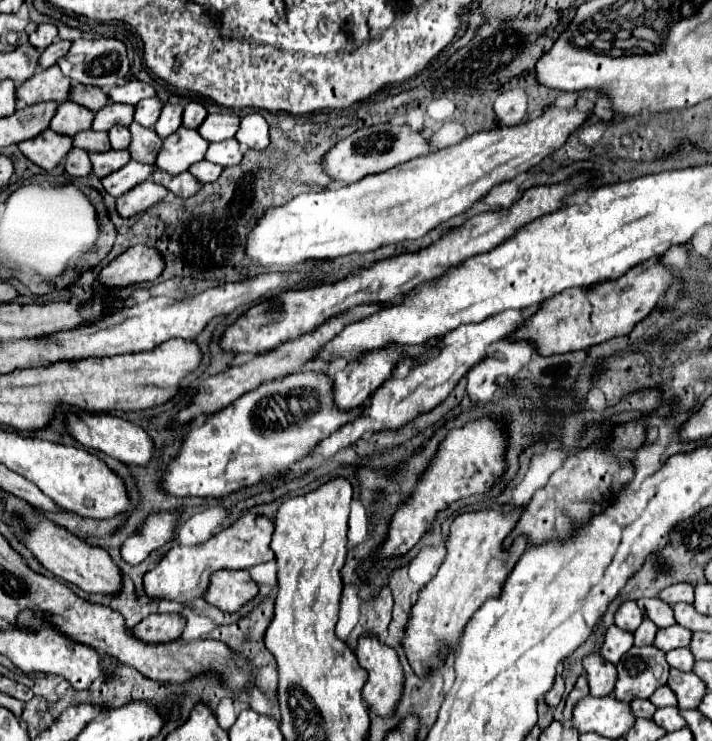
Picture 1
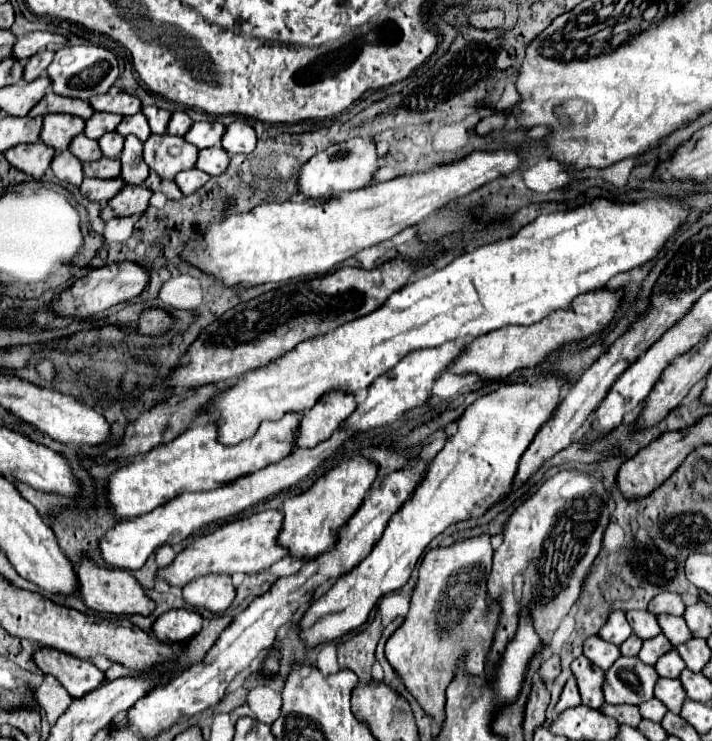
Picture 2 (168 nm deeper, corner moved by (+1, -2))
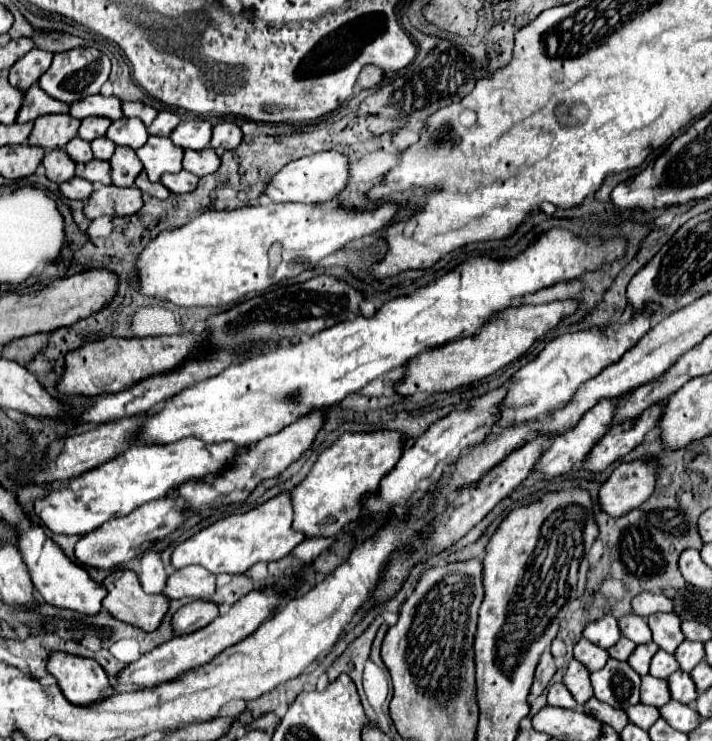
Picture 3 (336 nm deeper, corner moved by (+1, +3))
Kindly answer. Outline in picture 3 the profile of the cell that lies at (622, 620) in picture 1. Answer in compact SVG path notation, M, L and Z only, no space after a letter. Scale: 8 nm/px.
M607 614L601 620L587 624L583 636L593 644L599 644L601 648L611 648L621 638L621 628L617 624L617 618Z

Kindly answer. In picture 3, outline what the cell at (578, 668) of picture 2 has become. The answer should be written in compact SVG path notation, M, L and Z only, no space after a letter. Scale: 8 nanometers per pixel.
M571 660L569 668L563 676L563 684L569 688L579 706L583 706L589 698L593 698L593 686L589 680L589 670L579 660Z

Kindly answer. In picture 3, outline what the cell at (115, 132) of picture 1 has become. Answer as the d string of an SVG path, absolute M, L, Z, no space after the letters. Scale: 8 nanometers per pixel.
M101 136L101 138L93 140L91 148L93 148L93 156L99 158L99 160L109 160L113 156L113 152L115 152L115 144L107 136Z

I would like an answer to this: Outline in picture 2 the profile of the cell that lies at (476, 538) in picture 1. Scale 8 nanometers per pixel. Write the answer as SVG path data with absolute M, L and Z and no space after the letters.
M479 535L447 549L431 549L419 567L419 579L401 627L387 639L385 657L401 677L405 689L439 725L445 721L445 689L455 679L457 661L465 661L467 675L481 675L499 621L499 607L487 605L487 577L491 569L491 537Z

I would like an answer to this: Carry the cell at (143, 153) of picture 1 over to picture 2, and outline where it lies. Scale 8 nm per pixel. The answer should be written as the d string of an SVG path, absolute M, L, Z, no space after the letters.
M131 135L125 137L125 147L119 161L121 161L121 179L127 185L141 185L149 175L149 167L141 157L141 149L143 143L137 137Z

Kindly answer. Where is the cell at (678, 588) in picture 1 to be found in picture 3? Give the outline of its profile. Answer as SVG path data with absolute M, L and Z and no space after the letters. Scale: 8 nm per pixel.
M641 592L637 598L631 602L633 612L639 616L651 616L657 612L673 612L673 600L667 598L665 594L651 594L651 592Z

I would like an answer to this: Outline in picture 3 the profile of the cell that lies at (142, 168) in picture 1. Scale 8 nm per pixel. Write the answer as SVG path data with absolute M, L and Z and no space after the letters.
M77 176L69 182L63 182L59 188L61 188L61 194L71 200L87 200L93 194L93 184L89 184L89 180L77 178Z

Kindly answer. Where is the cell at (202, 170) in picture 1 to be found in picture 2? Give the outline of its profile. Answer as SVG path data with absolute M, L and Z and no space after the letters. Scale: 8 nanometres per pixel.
M189 169L189 171L181 171L177 177L175 177L175 183L177 187L181 189L183 195L191 195L195 193L201 185L205 185L209 181L209 175L199 171L199 169Z

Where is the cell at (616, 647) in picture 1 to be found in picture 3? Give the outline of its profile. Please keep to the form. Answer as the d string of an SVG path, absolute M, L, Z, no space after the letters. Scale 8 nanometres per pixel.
M581 638L575 644L575 658L583 662L591 672L595 672L605 666L605 662L609 660L609 652L597 644L591 644L587 638Z

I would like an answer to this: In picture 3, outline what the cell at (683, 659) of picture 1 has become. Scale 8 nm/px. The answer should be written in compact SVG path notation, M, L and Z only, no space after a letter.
M659 650L659 652L653 656L653 660L651 660L651 670L649 670L649 674L651 674L651 676L657 676L657 678L669 678L669 676L671 676L673 672L677 672L677 670L679 670L679 666L677 666L675 656L669 654L669 652Z

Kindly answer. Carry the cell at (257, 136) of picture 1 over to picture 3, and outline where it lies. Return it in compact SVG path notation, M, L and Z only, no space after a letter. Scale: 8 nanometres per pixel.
M221 120L215 128L213 128L213 140L211 140L211 148L217 150L219 154L223 150L233 150L243 142L243 132L241 128L231 122L231 120Z

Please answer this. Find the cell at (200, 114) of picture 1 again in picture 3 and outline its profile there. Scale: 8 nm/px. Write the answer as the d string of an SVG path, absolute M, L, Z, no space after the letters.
M163 110L159 112L157 120L153 120L153 124L149 126L149 134L155 134L155 136L169 136L177 124L181 122L181 118L175 114L175 112L169 112L169 110Z

